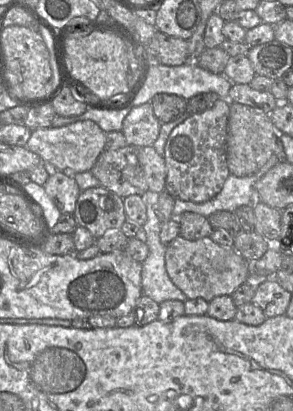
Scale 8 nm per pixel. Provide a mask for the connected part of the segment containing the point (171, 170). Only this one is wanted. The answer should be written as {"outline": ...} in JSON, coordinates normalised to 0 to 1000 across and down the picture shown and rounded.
{"outline":[[[751,238],[727,260],[601,307],[560,358],[563,465],[597,484],[686,494],[734,479],[785,426],[771,387],[775,299],[788,248]]]}

